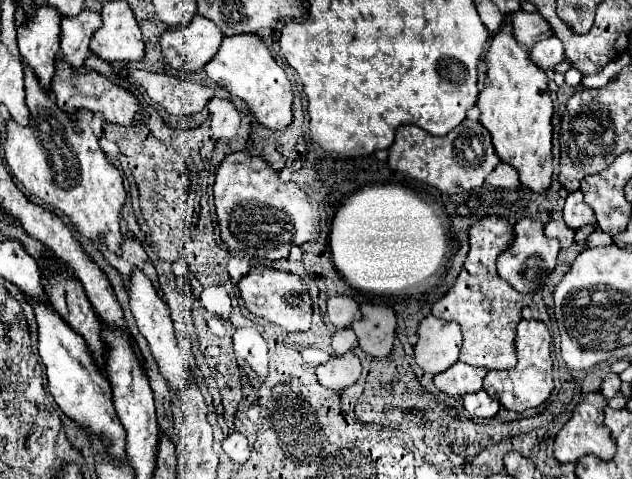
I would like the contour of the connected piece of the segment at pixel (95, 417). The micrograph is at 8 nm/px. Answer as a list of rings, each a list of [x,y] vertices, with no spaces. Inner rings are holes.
[[[23,294],[23,298],[33,306],[35,320],[37,320],[37,334],[39,334],[39,356],[45,364],[45,374],[49,380],[49,392],[59,404],[59,408],[73,418],[77,424],[89,428],[91,434],[101,436],[105,442],[109,442],[109,450],[113,456],[125,456],[125,430],[121,428],[121,422],[117,420],[113,412],[113,400],[111,400],[111,388],[107,376],[101,372],[101,368],[95,364],[93,354],[85,342],[83,336],[73,332],[69,324],[47,304]]]

